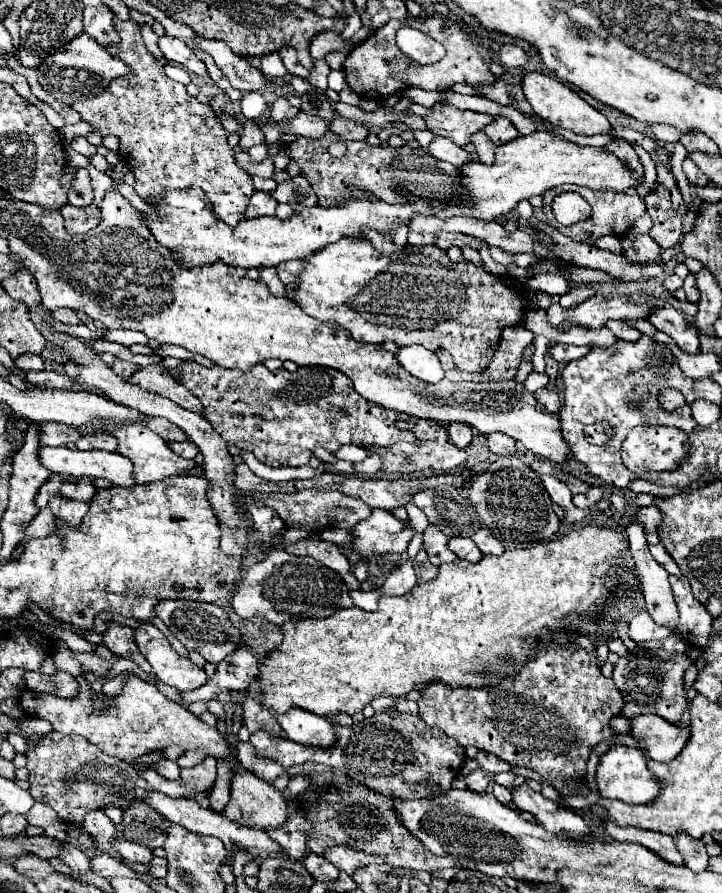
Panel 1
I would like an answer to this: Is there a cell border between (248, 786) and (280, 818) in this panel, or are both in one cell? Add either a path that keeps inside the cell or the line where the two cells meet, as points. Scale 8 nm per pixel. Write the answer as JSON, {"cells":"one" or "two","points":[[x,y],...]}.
{"cells":"one","points":[[265,803]]}

